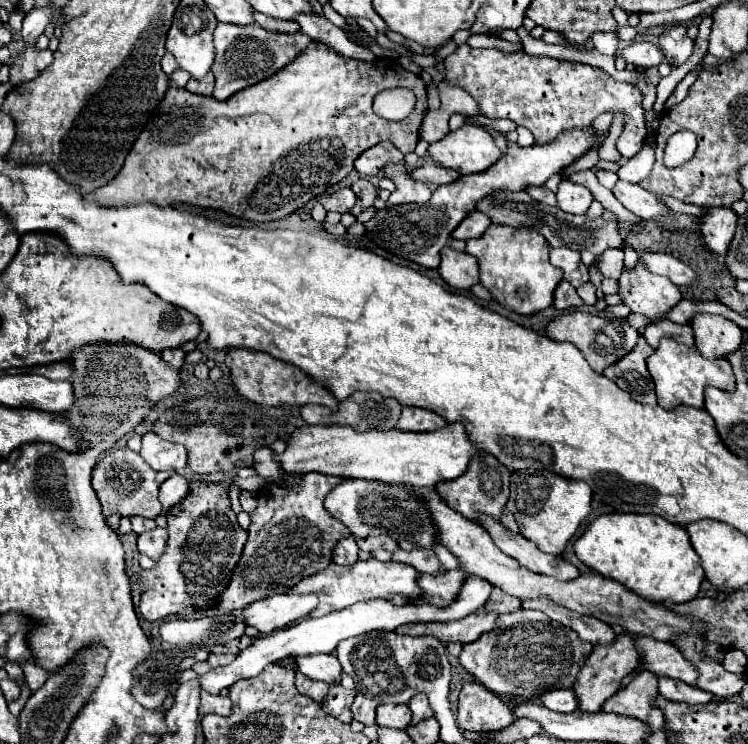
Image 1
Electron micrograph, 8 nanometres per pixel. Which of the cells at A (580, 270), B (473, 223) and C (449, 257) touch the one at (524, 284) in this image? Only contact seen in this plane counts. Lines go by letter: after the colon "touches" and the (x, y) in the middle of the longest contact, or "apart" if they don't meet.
A: touches (554, 265)
B: touches (481, 234)
C: touches (477, 263)

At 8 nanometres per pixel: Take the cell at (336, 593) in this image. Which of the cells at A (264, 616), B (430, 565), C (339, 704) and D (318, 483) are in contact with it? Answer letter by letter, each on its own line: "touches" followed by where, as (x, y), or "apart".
A: touches (307, 593)
B: touches (406, 563)
C: apart
D: touches (309, 576)

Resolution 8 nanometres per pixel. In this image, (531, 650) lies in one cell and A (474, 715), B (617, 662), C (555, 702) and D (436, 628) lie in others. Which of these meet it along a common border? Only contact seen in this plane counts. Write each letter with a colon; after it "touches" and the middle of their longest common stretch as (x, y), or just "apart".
A: touches (488, 689)
B: touches (582, 667)
C: touches (554, 689)
D: touches (484, 633)

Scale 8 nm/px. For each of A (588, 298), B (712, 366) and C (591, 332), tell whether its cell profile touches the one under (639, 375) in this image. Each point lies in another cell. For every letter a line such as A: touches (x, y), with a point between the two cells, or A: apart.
A: apart
B: touches (651, 376)
C: touches (624, 355)

